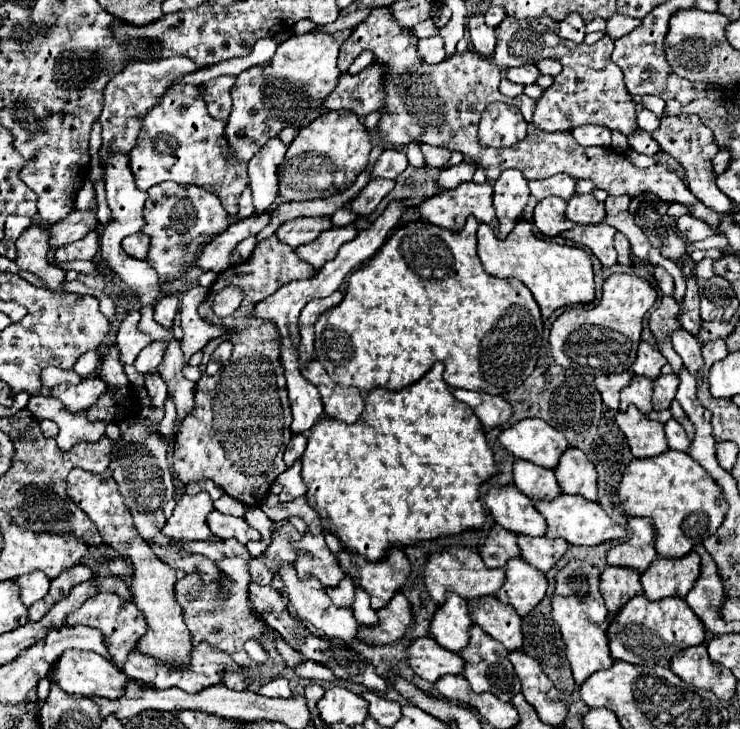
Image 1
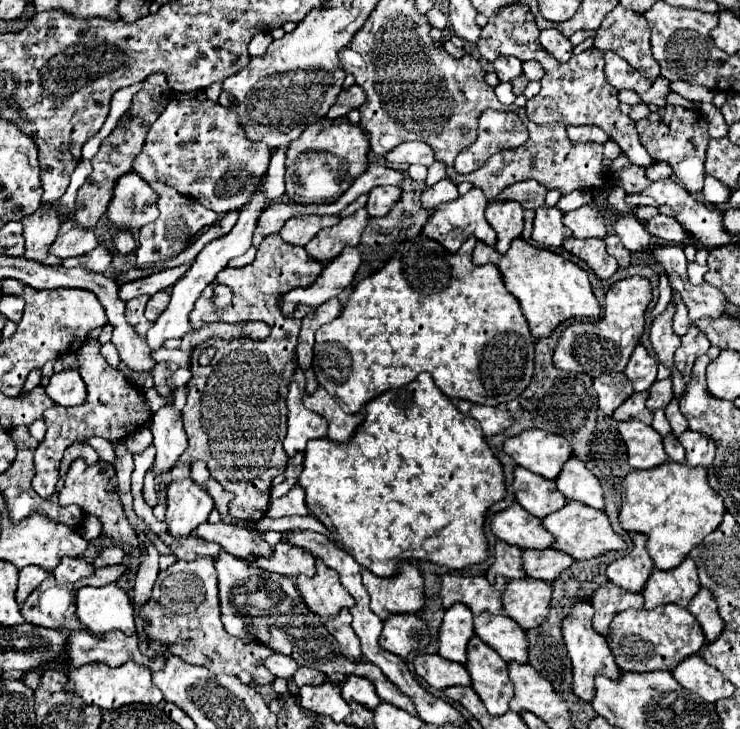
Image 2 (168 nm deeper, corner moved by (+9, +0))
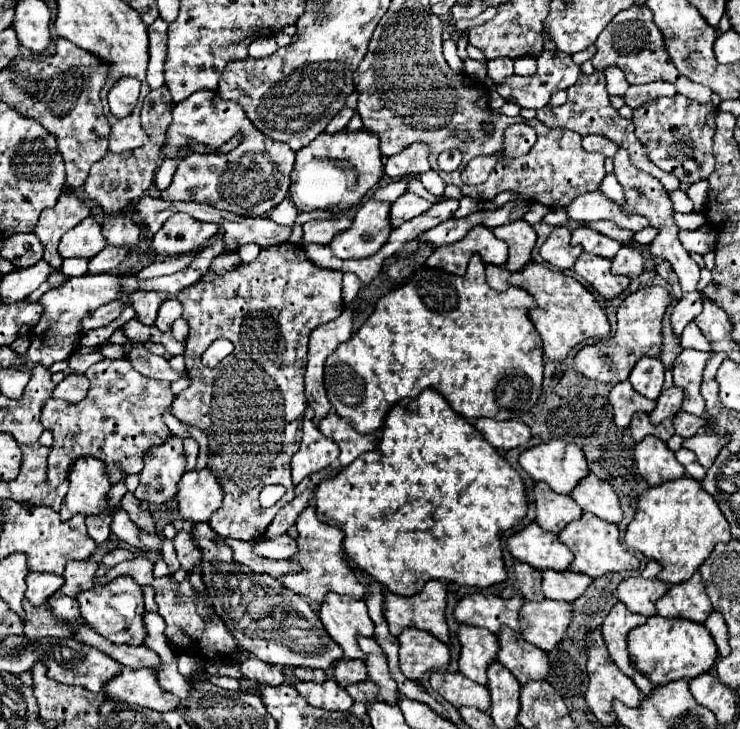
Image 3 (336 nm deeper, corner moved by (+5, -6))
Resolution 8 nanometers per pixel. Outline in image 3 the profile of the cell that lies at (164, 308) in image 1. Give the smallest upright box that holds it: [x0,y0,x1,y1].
[155,298,181,332]

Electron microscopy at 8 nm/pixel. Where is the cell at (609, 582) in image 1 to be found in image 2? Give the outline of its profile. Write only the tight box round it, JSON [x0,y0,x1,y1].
[591,582,643,636]

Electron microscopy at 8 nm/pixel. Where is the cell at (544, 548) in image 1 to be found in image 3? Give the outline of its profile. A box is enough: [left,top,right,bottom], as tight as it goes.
[543,570,593,602]

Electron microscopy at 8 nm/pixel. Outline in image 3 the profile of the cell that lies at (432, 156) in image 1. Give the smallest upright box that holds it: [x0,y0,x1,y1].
[385,142,431,178]

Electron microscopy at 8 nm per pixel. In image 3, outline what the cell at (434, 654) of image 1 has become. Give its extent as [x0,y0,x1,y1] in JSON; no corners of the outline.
[431,672,489,712]

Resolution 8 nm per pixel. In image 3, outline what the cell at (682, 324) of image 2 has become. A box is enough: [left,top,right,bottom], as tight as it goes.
[681,322,711,352]

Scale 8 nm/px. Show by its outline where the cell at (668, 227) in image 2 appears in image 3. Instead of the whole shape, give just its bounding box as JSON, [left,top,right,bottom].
[633,228,657,246]

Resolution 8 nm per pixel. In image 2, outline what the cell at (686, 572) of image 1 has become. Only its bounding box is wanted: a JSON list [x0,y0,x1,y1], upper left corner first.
[641,558,699,610]

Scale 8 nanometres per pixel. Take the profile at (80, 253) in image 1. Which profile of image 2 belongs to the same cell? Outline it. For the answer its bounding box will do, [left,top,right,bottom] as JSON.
[49,226,99,260]

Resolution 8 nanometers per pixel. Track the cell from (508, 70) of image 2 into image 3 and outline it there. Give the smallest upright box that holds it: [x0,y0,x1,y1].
[487,58,513,82]

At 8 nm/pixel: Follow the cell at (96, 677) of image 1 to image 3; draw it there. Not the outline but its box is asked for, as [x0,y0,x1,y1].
[105,668,177,712]

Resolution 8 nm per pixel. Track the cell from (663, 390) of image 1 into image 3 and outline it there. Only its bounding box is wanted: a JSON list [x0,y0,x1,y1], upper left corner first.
[649,386,683,424]

